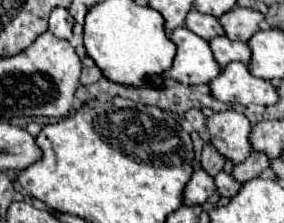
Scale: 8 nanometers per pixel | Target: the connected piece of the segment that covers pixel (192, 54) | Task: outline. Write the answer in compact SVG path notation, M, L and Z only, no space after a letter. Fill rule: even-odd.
M184 26L172 30L170 38L178 46L178 54L164 78L174 78L182 84L208 84L220 76L222 66L214 60L208 40Z

